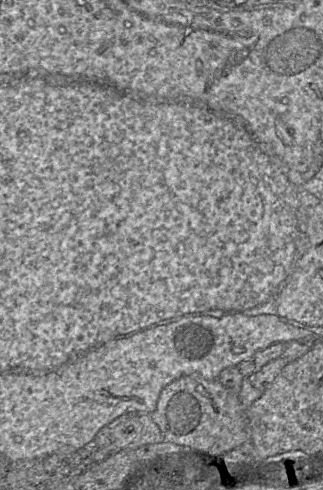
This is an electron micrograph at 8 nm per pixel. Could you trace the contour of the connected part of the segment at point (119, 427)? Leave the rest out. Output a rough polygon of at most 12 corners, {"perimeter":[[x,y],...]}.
{"perimeter":[[128,412],[91,446],[112,454],[163,441],[150,414]]}

